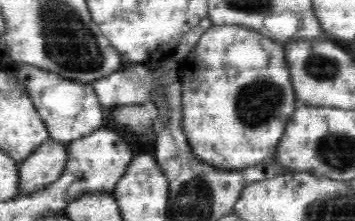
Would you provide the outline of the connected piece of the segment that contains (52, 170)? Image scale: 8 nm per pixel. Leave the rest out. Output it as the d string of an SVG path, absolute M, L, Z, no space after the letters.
M49 138L28 158L19 162L20 194L30 195L58 180L68 162L67 143Z

